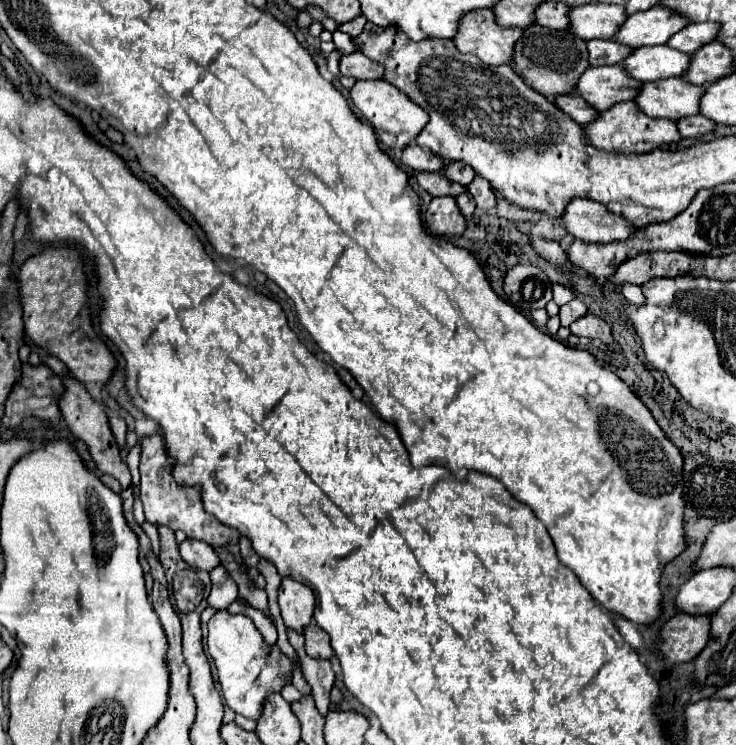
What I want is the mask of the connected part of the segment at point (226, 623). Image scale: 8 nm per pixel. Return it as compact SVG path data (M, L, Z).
M218 610L208 622L208 652L214 658L218 680L222 686L222 696L226 704L252 720L262 714L262 702L270 692L280 692L288 674L292 674L292 664L288 656L280 652L278 646L264 644L262 634L256 630L254 622L244 614L230 614Z

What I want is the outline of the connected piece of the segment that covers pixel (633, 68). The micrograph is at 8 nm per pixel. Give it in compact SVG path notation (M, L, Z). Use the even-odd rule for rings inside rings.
M644 46L632 50L620 66L640 82L654 82L660 78L680 76L688 68L688 54L668 46Z

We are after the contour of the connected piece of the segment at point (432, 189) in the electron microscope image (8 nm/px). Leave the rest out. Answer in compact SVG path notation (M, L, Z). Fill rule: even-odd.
M420 172L416 178L418 178L418 184L432 196L452 196L452 198L456 198L456 196L460 196L460 192L466 192L466 188L462 184L456 184L448 178L444 178L440 172L434 172L434 174Z

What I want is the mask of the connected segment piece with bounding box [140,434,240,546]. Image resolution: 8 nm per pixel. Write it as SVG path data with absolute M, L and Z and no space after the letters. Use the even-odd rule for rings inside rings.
M148 436L142 438L140 442L142 452L140 452L140 500L144 504L144 514L146 520L154 526L168 526L170 530L182 530L188 538L194 540L202 540L210 546L226 546L226 544L234 544L238 542L240 534L230 528L220 524L214 516L206 514L202 508L202 500L200 500L200 492L196 488L184 488L178 486L170 474L172 462L166 456L164 450L164 442L162 436Z

